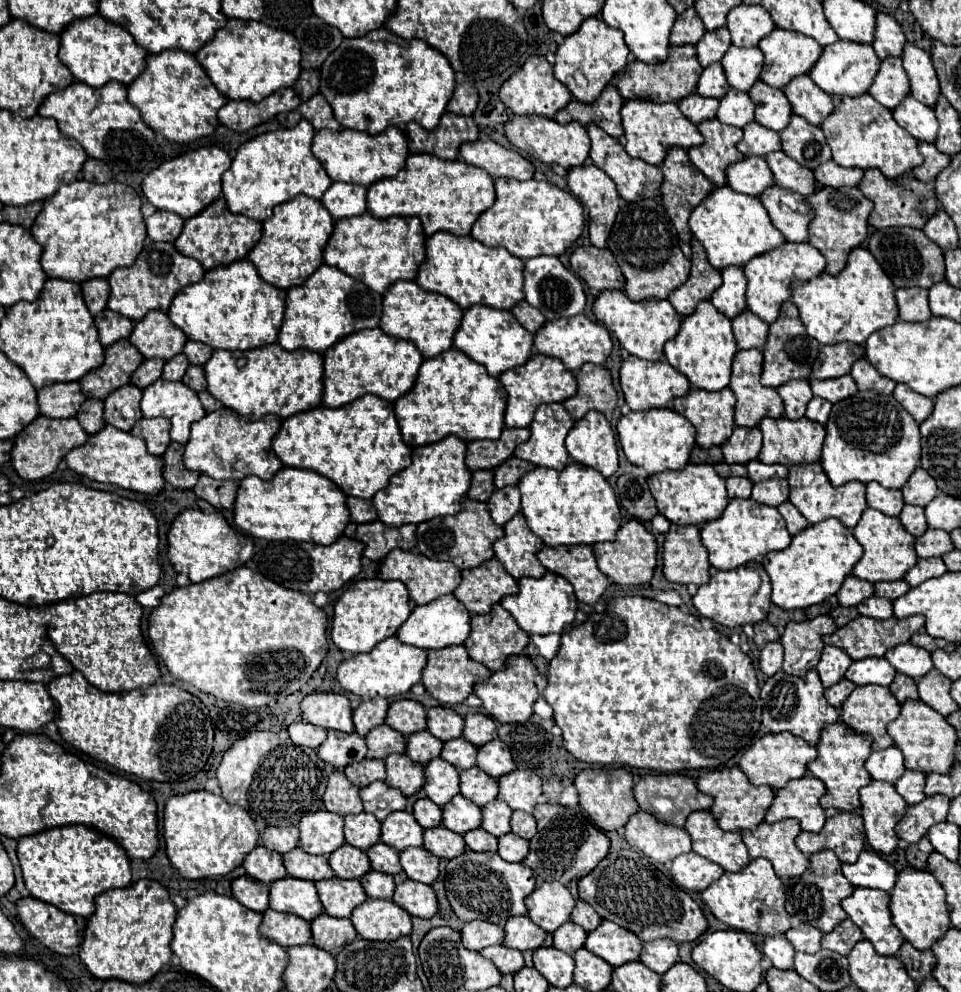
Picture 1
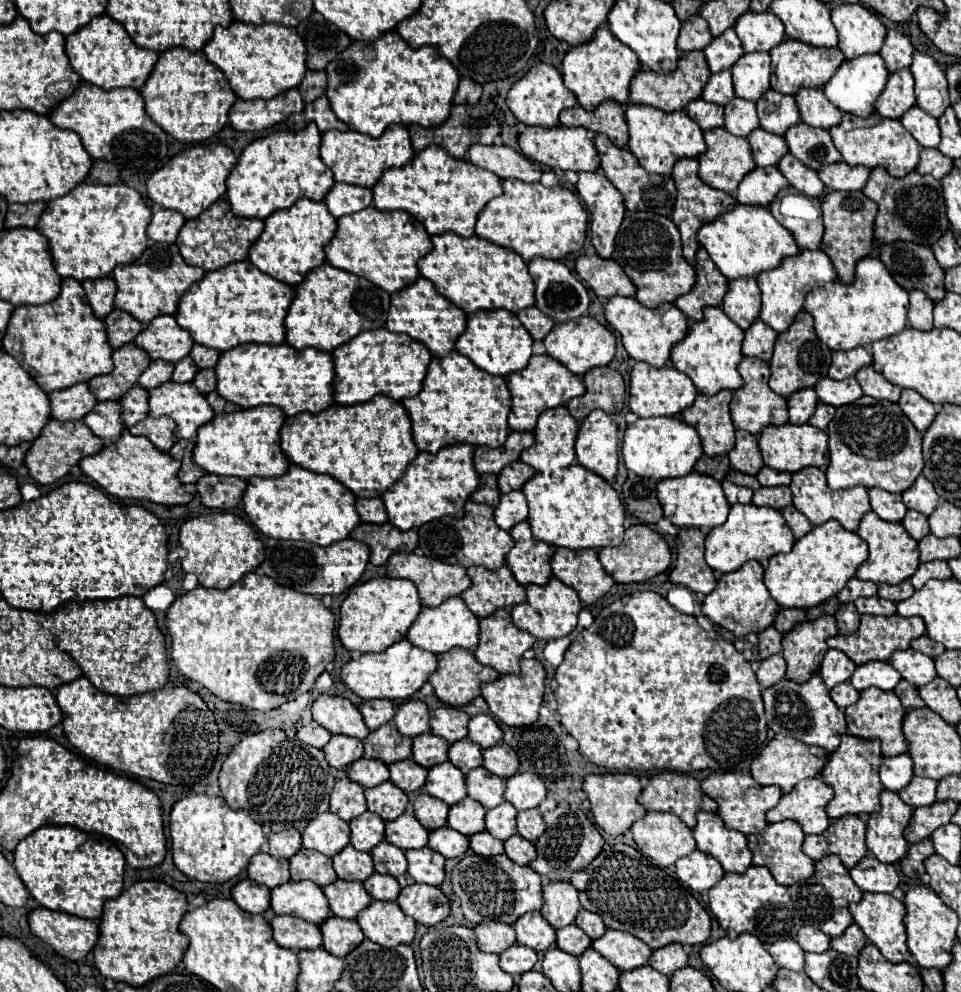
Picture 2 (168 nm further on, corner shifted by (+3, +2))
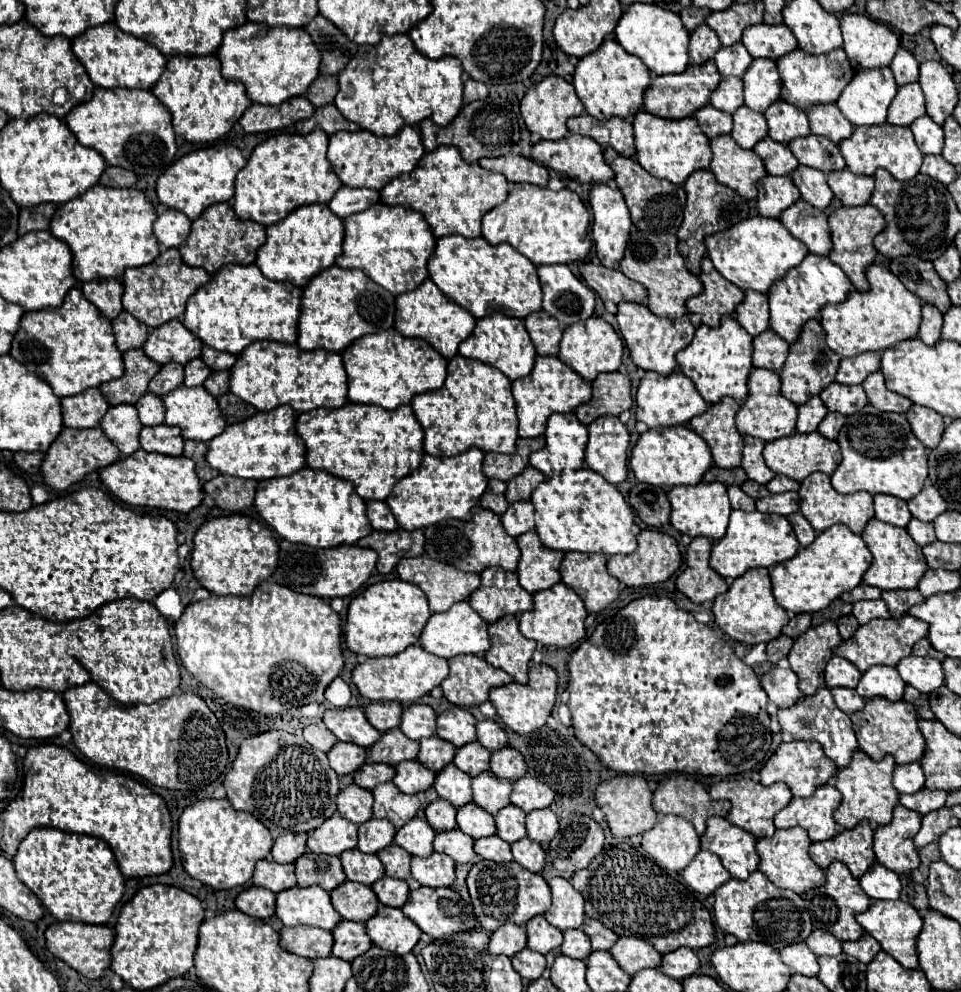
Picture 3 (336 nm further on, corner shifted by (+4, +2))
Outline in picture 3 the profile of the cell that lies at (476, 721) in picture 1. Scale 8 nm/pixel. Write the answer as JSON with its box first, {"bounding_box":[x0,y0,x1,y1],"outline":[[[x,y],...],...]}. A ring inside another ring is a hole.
{"bounding_box":[477,719,507,753],"outline":[[[485,719],[477,723],[477,741],[493,753],[507,745],[507,735],[499,723],[495,723],[493,719]]]}

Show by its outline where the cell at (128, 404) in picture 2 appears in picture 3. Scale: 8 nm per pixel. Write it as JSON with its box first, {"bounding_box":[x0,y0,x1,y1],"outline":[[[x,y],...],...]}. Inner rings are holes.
{"bounding_box":[135,393,165,425],"outline":[[[147,393],[145,397],[141,397],[137,403],[135,403],[137,411],[139,411],[139,421],[143,425],[161,425],[163,419],[165,419],[165,409],[163,409],[163,401],[161,397],[153,395],[153,393]]]}

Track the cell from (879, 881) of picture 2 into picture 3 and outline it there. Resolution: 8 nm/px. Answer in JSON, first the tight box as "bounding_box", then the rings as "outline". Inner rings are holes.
{"bounding_box":[859,863,901,899],"outline":[[[873,863],[865,875],[859,877],[861,889],[871,899],[899,899],[901,879],[895,871],[887,871],[881,863]]]}

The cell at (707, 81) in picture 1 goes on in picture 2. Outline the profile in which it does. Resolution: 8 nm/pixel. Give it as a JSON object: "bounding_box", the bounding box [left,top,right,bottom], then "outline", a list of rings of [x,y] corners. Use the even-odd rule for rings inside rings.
{"bounding_box":[702,71,734,105],"outline":[[[722,71],[722,73],[714,73],[710,77],[710,83],[704,87],[702,99],[708,103],[716,103],[716,105],[726,105],[734,99],[734,85],[732,85],[732,73],[730,71]]]}

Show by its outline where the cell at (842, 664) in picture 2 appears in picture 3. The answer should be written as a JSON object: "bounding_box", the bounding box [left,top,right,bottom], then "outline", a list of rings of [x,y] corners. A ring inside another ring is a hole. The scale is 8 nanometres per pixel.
{"bounding_box":[825,655,861,687],"outline":[[[833,655],[825,667],[825,683],[827,687],[857,687],[857,681],[859,681],[861,673],[857,671],[857,667],[843,659],[843,657],[837,657]]]}

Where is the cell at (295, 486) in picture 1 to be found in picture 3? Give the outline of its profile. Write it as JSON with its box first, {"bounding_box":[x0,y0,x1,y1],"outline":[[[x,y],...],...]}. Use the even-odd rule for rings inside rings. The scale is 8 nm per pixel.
{"bounding_box":[255,467,373,547],"outline":[[[309,467],[289,477],[259,481],[255,509],[277,535],[291,543],[305,543],[311,547],[353,545],[373,531],[365,515],[365,501],[355,493],[355,487],[349,481]]]}

